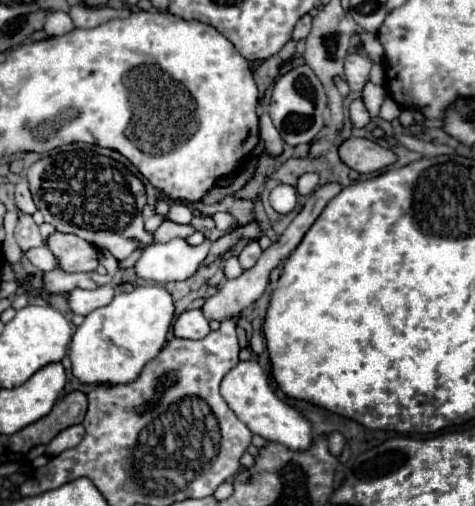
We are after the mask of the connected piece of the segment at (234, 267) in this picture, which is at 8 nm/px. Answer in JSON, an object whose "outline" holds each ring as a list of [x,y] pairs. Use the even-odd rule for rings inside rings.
{"outline":[[[232,256],[232,258],[226,260],[226,264],[224,264],[224,274],[226,274],[226,278],[238,278],[242,272],[244,272],[244,270],[240,268],[240,262],[238,262],[236,256]]]}

